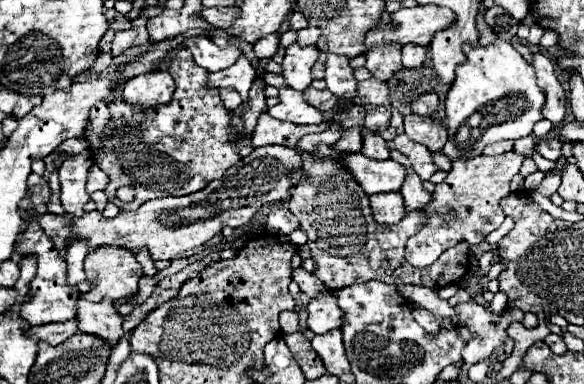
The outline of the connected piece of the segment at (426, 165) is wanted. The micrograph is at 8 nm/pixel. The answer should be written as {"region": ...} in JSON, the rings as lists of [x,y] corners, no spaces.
{"region":[[[404,133],[398,135],[398,137],[390,143],[390,147],[398,149],[400,153],[404,153],[404,155],[412,161],[412,169],[420,175],[422,181],[430,179],[430,175],[432,175],[434,171],[438,171],[438,167],[432,163],[430,151],[428,151],[424,145],[414,143],[412,139],[408,139],[408,135],[404,135]]]}

